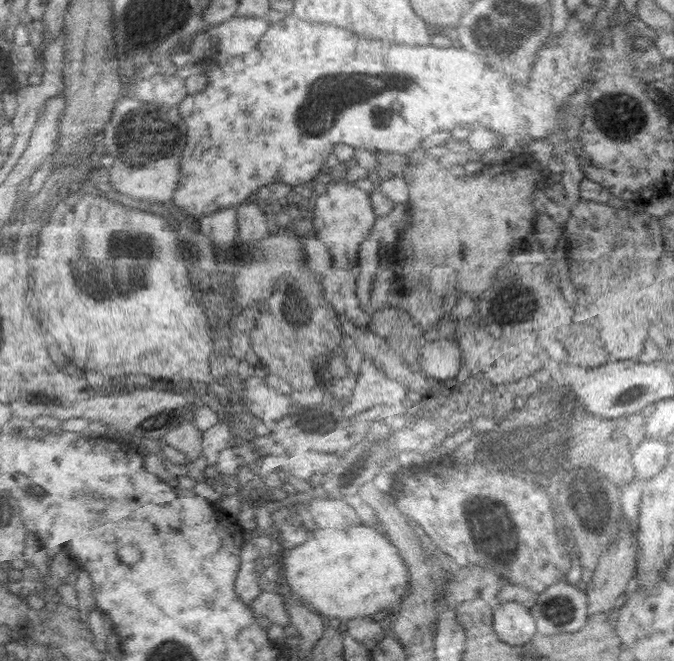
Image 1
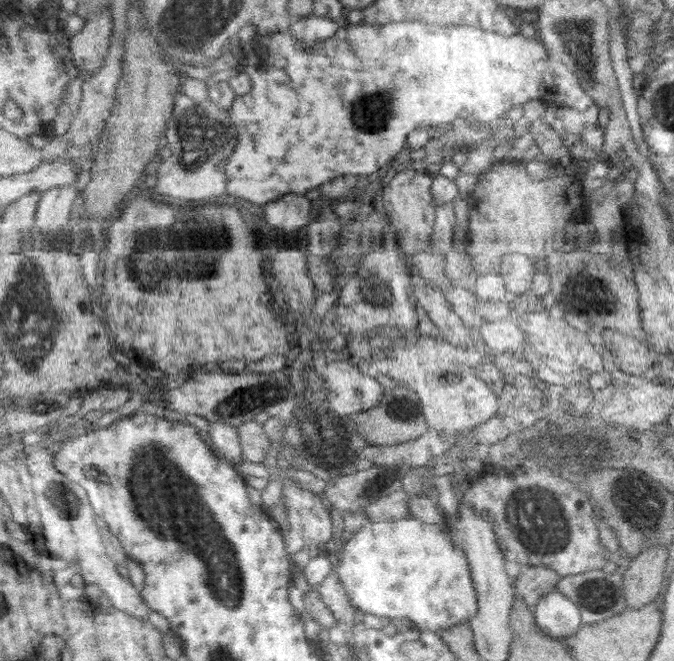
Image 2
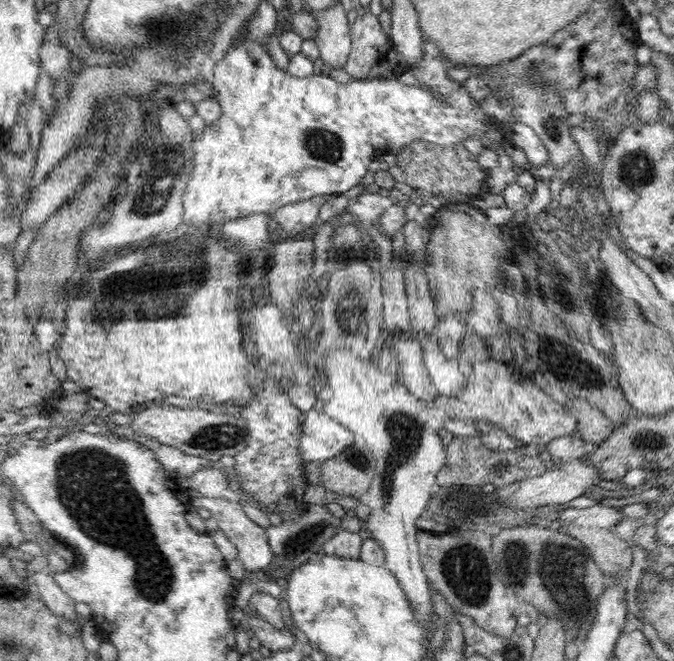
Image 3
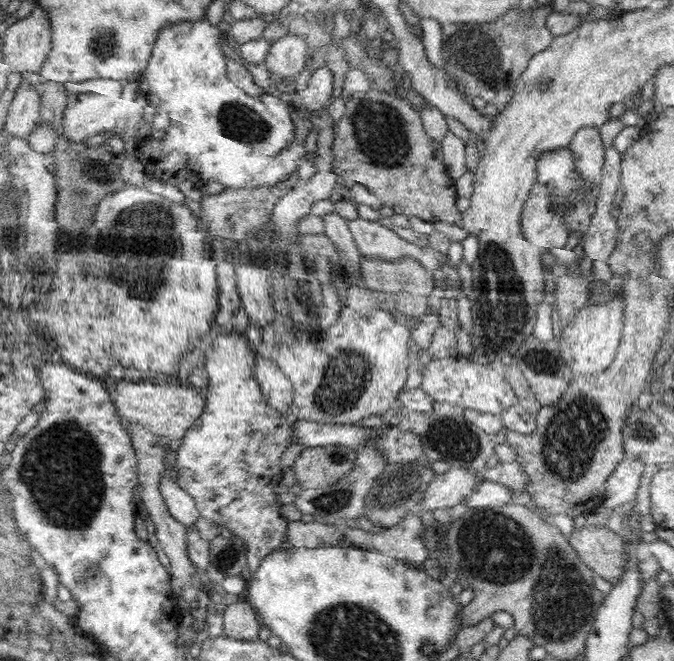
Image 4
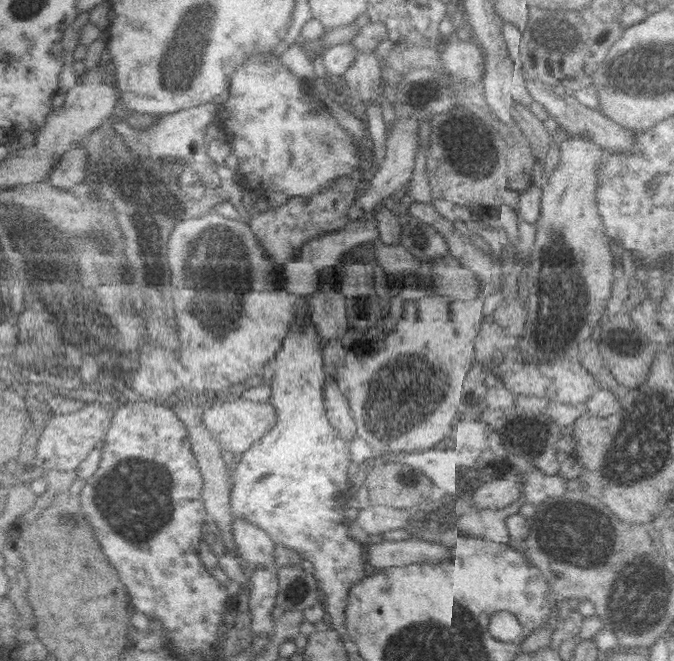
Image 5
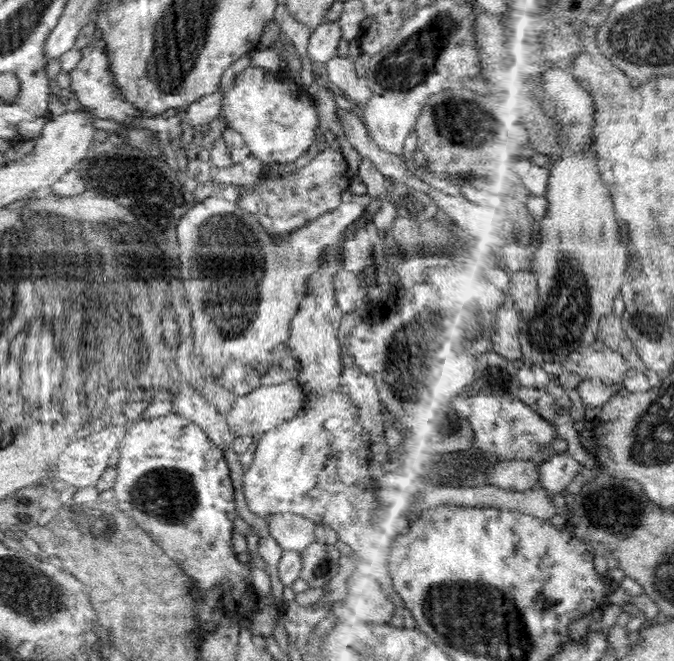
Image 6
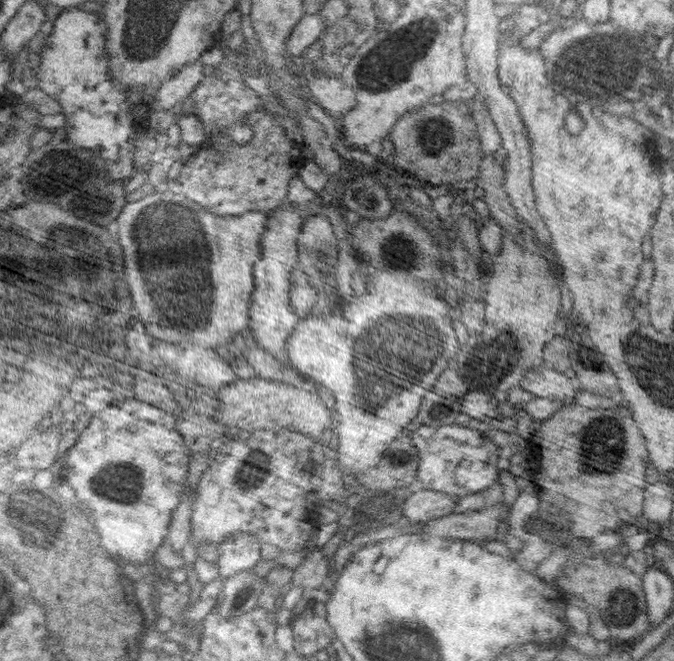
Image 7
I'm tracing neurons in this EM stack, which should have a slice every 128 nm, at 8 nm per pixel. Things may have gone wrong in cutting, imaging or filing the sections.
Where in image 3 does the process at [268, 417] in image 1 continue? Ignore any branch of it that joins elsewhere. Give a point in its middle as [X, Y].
[321, 441]

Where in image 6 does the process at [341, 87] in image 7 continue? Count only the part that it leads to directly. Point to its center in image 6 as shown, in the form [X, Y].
[343, 76]

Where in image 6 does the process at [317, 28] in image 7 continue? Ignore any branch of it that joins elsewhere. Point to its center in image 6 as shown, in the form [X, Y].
[324, 46]

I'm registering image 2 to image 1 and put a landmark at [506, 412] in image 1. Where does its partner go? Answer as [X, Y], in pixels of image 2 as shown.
[564, 410]

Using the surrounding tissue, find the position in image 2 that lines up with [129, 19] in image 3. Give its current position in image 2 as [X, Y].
[155, 15]

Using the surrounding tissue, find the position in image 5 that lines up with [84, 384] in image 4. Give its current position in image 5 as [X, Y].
[156, 415]

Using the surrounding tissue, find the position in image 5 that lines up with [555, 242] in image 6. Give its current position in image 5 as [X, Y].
[544, 266]

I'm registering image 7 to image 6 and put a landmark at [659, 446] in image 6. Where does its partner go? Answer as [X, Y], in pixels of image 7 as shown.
[598, 461]

